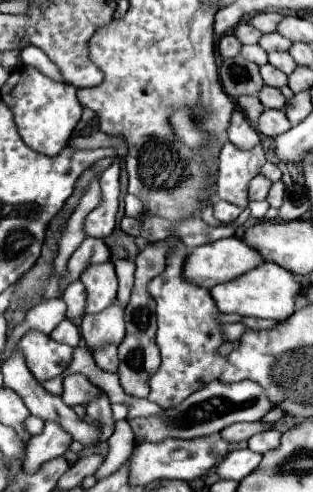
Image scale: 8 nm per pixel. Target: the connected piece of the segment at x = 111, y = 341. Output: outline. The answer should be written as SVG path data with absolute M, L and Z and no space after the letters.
M115 301L111 307L97 315L83 315L81 335L91 351L97 351L105 345L119 345L125 337L123 309L119 303Z

